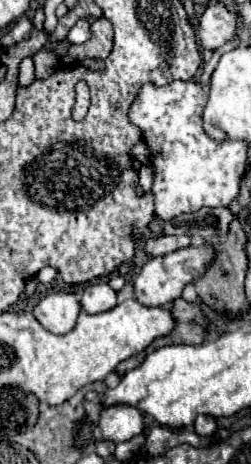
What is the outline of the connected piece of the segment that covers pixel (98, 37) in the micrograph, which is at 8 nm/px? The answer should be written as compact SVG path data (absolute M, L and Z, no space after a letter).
M98 17L98 19L92 21L90 31L92 31L90 41L86 41L82 45L68 47L68 57L84 61L86 57L100 57L100 59L104 59L110 53L112 39L114 39L110 21L106 17Z

